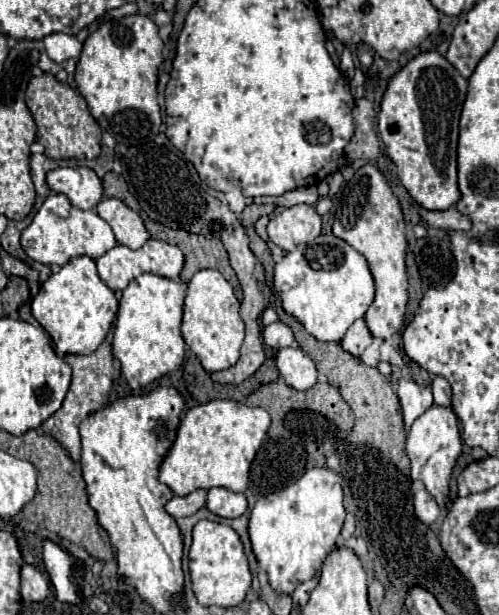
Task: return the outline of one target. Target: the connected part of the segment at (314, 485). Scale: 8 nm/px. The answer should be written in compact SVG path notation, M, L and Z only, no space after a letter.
M314 467L314 469L306 471L294 485L290 485L278 493L260 497L256 501L256 505L250 511L248 535L250 535L252 551L258 559L258 565L268 573L268 583L278 595L290 593L292 583L300 585L300 583L312 579L314 573L322 567L322 561L326 559L326 555L336 547L344 517L346 517L342 499L344 499L342 477L326 467L320 467L320 469Z

